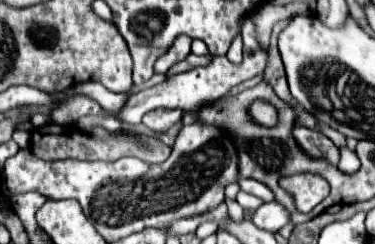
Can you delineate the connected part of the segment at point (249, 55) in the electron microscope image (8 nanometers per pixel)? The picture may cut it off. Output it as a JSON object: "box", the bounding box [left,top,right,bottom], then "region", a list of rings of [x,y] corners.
{"box":[123,18,267,126],"region":[[[251,18],[245,20],[241,34],[243,34],[243,62],[241,64],[233,64],[227,56],[211,56],[211,62],[207,66],[193,68],[193,70],[183,72],[183,74],[175,74],[175,76],[167,78],[165,82],[161,82],[153,88],[147,88],[147,90],[141,90],[141,92],[133,94],[127,100],[127,104],[123,106],[123,120],[129,126],[137,126],[137,124],[141,124],[143,114],[149,112],[149,110],[155,110],[155,108],[179,108],[183,112],[195,110],[205,102],[213,102],[213,100],[229,94],[229,90],[233,86],[237,86],[239,82],[249,80],[253,76],[257,76],[259,72],[263,72],[265,64],[267,64],[267,50],[263,50],[257,44],[255,26],[253,26]]]}

